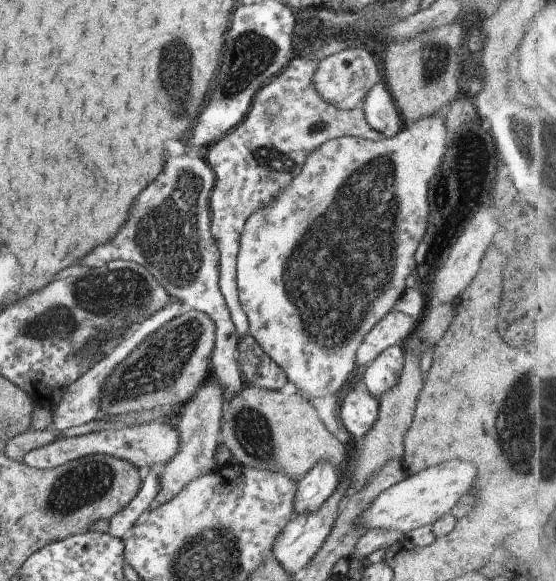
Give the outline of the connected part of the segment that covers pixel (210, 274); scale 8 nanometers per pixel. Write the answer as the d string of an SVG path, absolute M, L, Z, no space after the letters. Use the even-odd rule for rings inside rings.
M195 154L165 155L164 166L155 183L139 193L121 233L111 243L95 247L81 263L93 267L93 261L129 260L142 265L171 299L188 303L193 310L207 314L214 325L211 354L213 380L222 389L222 400L231 401L245 385L237 367L238 333L230 318L218 286L216 241L210 232L208 199L215 181L213 170Z

